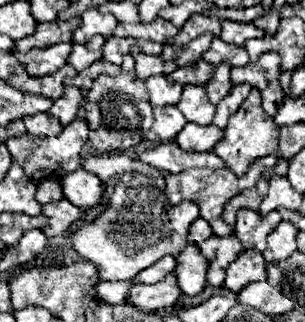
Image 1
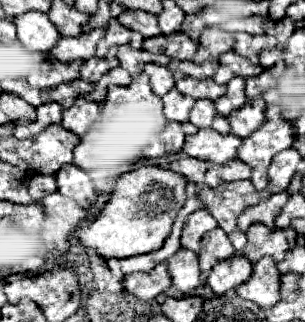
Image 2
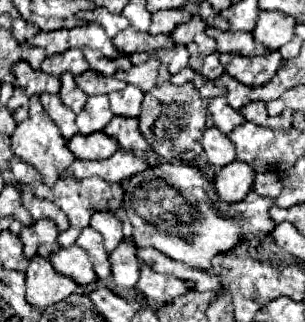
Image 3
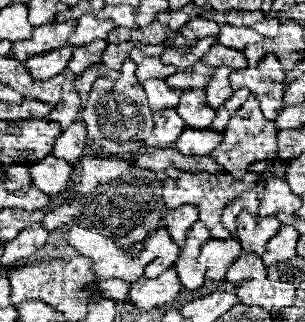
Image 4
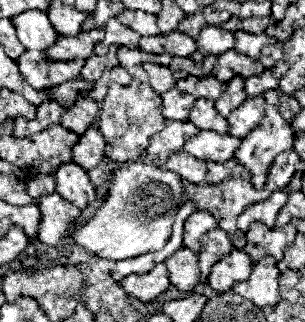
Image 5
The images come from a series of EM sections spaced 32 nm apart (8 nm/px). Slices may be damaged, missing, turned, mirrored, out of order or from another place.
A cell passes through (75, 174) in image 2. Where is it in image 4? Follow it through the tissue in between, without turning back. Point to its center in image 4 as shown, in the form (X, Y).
(51, 175)

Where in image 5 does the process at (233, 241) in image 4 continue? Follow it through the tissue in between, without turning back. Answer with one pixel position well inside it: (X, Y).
(232, 271)

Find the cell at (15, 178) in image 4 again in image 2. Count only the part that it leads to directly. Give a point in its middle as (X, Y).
(40, 186)

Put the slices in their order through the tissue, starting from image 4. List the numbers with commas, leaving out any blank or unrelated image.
4, 1, 3, 5, 2

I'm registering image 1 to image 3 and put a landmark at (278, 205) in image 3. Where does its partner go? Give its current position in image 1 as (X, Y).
(40, 214)

